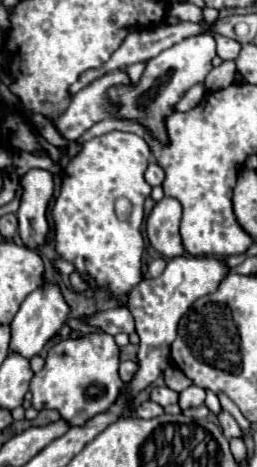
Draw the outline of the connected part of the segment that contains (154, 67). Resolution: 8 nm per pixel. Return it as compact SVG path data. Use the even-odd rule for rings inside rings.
M209 33L193 35L183 39L181 43L165 49L157 57L153 57L137 87L129 85L123 89L109 89L109 97L113 105L119 105L117 117L135 117L143 123L145 131L151 135L159 137L159 141L167 143L167 133L165 133L165 117L171 113L171 107L185 95L185 91L197 83L203 83L207 73L213 69L213 57L215 57L215 39Z

